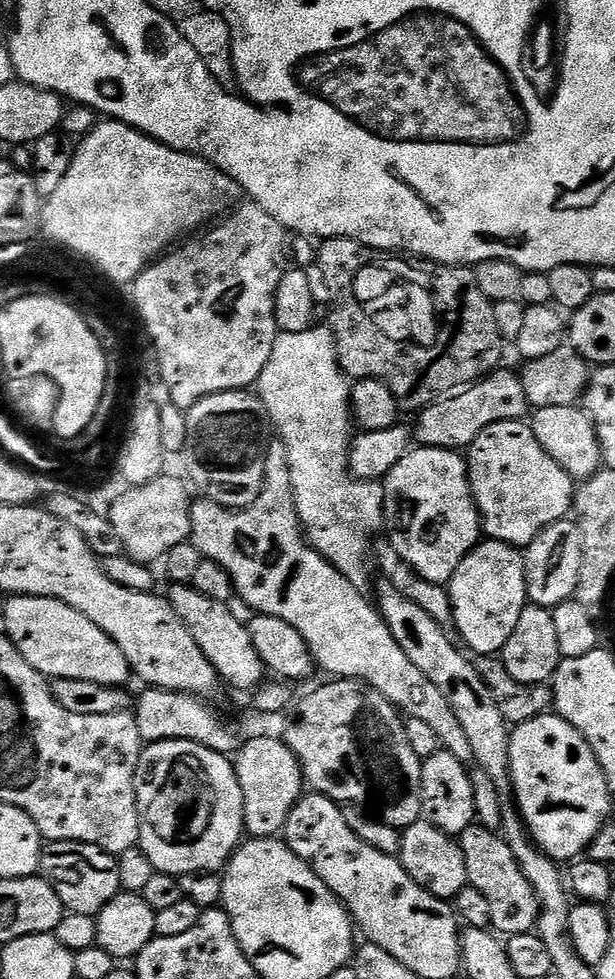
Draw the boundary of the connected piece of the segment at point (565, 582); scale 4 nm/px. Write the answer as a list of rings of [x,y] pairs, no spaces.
[[[565,518],[546,526],[524,552],[528,599],[540,608],[557,608],[562,602],[573,599],[578,586],[578,574],[582,574],[582,530],[575,519]]]

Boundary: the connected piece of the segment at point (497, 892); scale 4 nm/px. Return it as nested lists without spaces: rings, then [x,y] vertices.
[[[480,823],[460,833],[460,849],[466,858],[466,874],[471,888],[479,890],[490,906],[492,928],[501,937],[507,938],[536,932],[540,922],[540,902],[534,886],[522,874],[522,866],[518,858],[514,858],[514,850],[504,841],[503,835],[493,829],[483,828]]]

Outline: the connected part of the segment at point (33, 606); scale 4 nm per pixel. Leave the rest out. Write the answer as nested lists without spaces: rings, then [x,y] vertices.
[[[13,595],[8,600],[6,610],[2,613],[4,620],[3,631],[14,642],[14,646],[45,678],[78,678],[86,682],[98,682],[109,686],[124,686],[129,682],[128,676],[133,675],[133,670],[128,665],[126,654],[113,642],[90,618],[78,614],[69,604],[55,600],[49,596],[17,596]]]

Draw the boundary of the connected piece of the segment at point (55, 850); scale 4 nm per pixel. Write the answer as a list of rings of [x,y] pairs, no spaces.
[[[61,840],[45,843],[40,867],[43,879],[54,886],[68,912],[96,916],[122,891],[119,859],[113,853],[103,852],[93,844]]]

